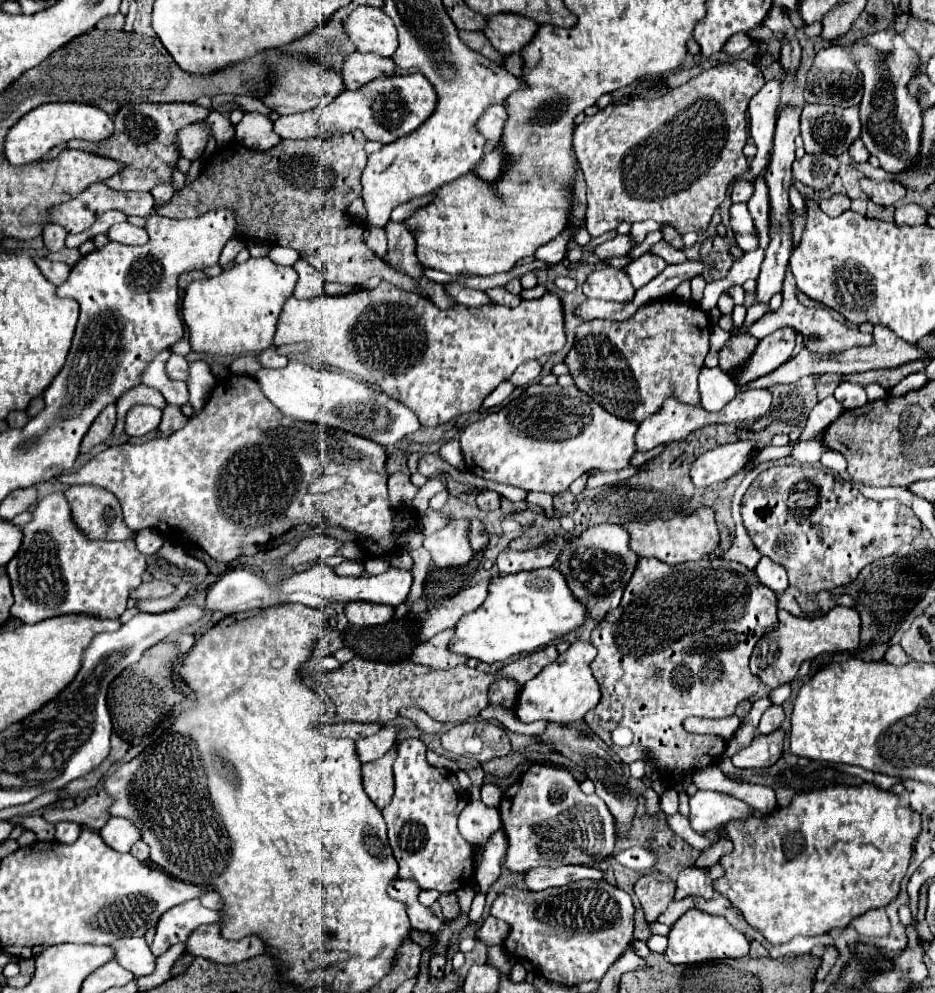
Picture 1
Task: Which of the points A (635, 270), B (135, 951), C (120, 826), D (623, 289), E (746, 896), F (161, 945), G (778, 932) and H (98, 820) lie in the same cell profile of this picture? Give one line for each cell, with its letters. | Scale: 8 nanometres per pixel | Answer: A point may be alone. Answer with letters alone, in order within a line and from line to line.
A
B
C
D
E G
F
H

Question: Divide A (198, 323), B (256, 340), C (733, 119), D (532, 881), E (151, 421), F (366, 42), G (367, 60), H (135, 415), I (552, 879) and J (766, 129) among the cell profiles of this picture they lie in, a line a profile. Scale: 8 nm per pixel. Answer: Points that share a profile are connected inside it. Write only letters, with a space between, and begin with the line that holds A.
A B
C
D I
E H
F
G
J

